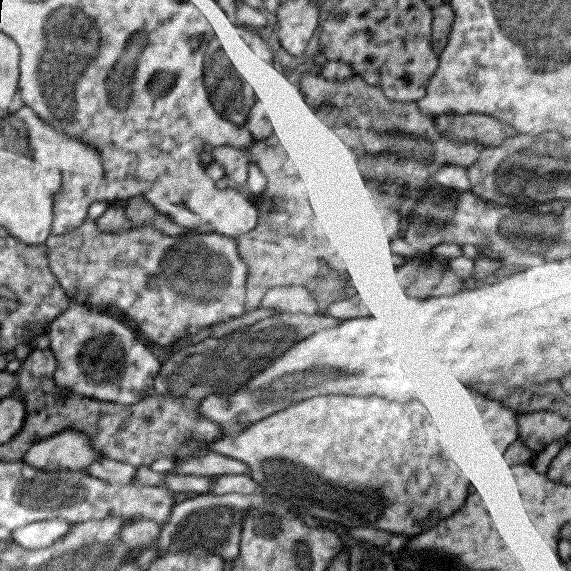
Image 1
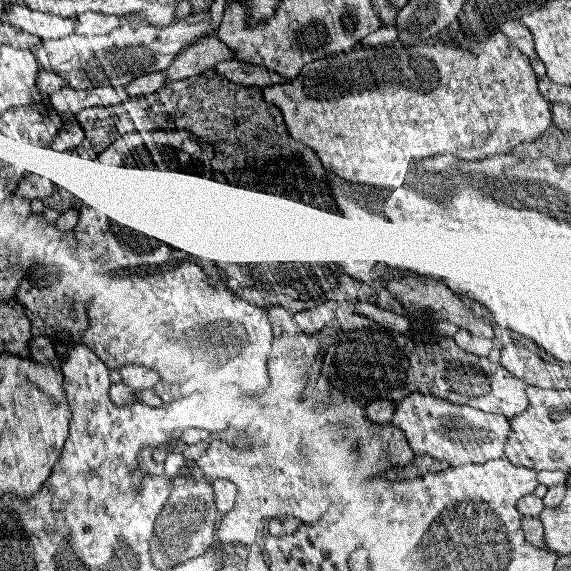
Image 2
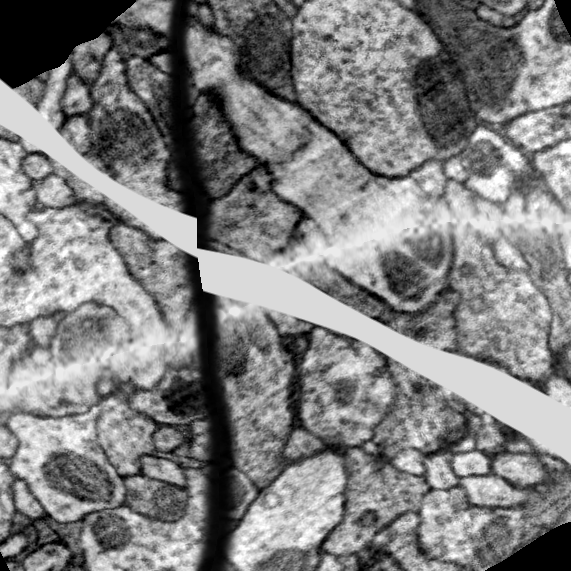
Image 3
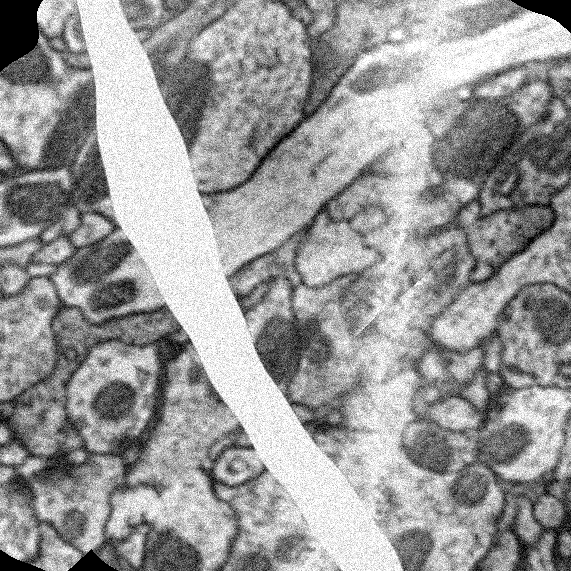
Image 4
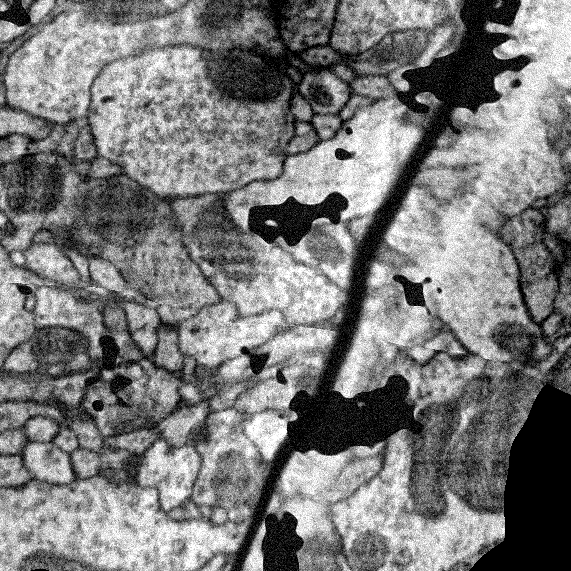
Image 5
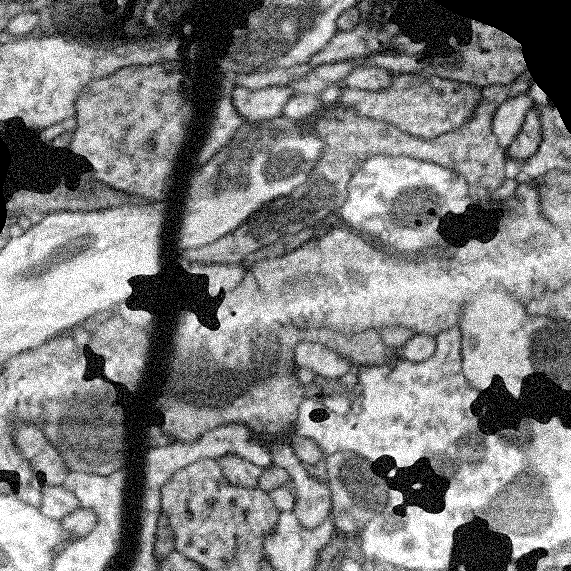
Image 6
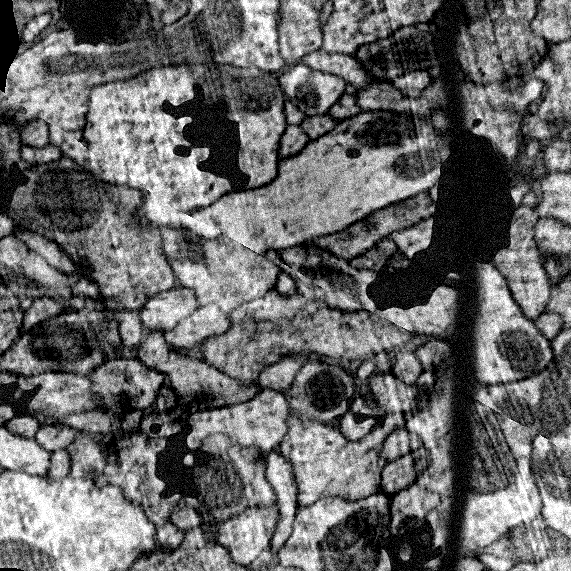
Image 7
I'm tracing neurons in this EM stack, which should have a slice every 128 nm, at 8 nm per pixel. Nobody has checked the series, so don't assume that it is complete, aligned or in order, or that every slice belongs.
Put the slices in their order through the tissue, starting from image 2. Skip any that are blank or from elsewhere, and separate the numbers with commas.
2, 1, 6, 4, 3, 7, 5

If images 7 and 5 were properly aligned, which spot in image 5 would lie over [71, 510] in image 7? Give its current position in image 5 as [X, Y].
[85, 515]

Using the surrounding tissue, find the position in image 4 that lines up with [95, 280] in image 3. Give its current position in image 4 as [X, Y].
[550, 259]

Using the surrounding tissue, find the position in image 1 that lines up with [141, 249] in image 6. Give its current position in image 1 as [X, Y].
[459, 335]

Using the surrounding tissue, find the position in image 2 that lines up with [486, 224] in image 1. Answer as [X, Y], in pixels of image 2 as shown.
[434, 371]

